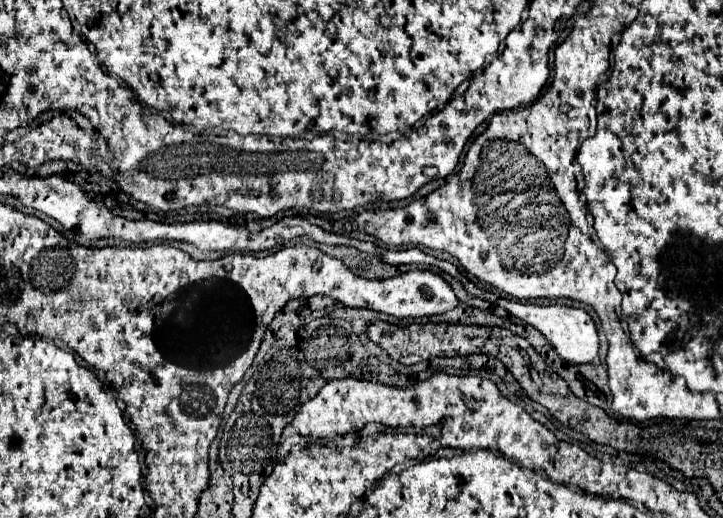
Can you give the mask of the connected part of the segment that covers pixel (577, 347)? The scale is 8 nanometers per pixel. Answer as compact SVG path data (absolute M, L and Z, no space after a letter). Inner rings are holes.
M474 284L474 292L470 292L474 296L480 296L492 304L498 304L500 308L506 308L512 316L520 318L522 322L538 328L546 340L556 348L556 352L568 360L568 362L574 362L574 364L588 364L592 362L596 356L598 356L598 348L600 348L600 342L598 342L598 334L596 334L596 324L592 322L592 318L588 316L586 310L582 308L572 308L572 306L536 306L536 304L520 304L520 302L514 302L514 300L508 300L500 294L492 294L492 292L486 292L486 290L480 290L476 284Z

